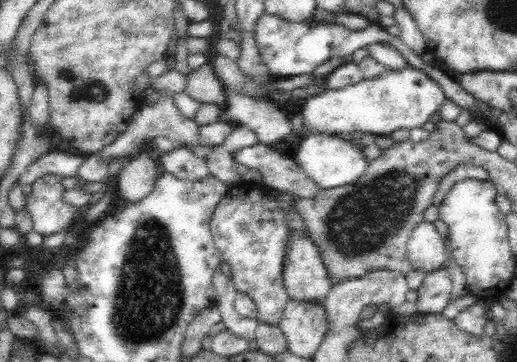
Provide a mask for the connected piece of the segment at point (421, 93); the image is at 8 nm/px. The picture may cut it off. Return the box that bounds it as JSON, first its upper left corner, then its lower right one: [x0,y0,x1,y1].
[297,68,446,135]

